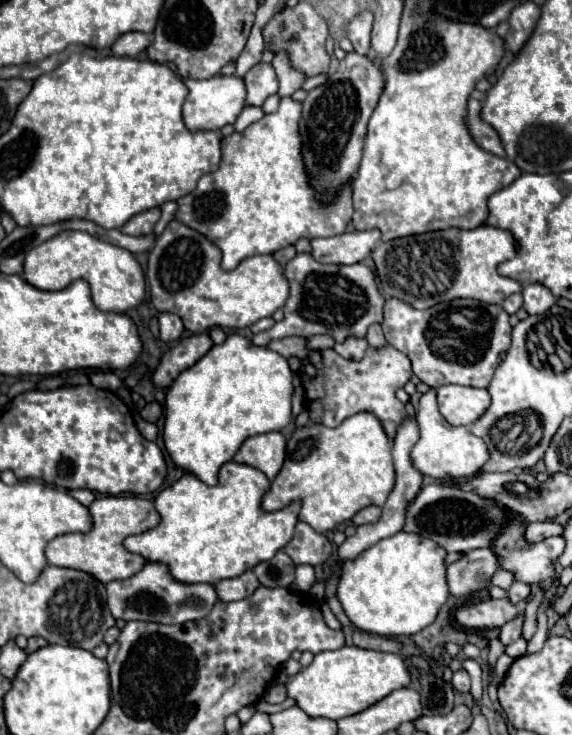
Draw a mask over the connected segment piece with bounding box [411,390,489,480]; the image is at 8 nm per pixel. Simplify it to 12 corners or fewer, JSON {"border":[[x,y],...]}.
{"border":[[435,390],[417,406],[413,466],[437,480],[471,476],[485,442],[439,412]]}

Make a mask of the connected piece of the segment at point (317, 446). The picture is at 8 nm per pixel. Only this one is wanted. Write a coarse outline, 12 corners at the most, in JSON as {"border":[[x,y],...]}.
{"border":[[361,412],[309,424],[261,508],[301,502],[325,534],[395,484],[391,442]]}

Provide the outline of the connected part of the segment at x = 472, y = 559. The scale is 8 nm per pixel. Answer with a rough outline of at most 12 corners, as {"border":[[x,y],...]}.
{"border":[[493,548],[467,552],[447,566],[449,590],[469,598],[497,570]]}

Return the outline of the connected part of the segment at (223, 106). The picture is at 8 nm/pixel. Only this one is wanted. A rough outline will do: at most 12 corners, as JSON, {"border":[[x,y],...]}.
{"border":[[181,78],[183,122],[217,132],[245,106],[241,78]]}

